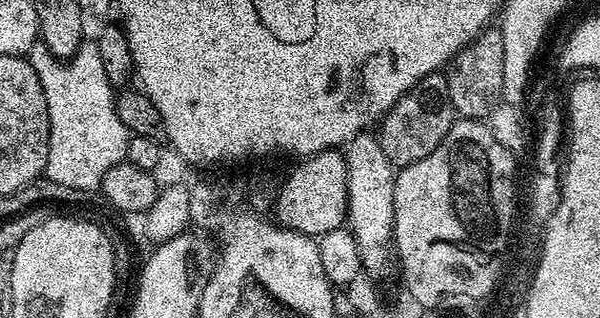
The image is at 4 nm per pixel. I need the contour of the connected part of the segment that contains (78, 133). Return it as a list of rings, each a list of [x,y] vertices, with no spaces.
[[[84,46],[67,62],[55,58],[49,52],[38,53],[31,53],[29,59],[44,88],[44,100],[48,104],[50,128],[46,143],[45,177],[62,185],[66,192],[72,192],[72,190],[97,191],[102,185],[108,168],[126,161],[128,144],[132,137],[124,120],[120,120],[118,115],[115,87],[111,86],[108,77],[104,74],[104,66],[98,60],[97,54]]]

